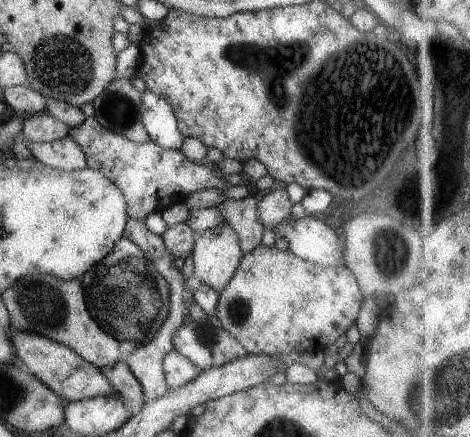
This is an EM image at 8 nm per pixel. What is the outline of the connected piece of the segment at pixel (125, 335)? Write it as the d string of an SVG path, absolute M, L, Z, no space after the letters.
M121 237L101 263L95 263L80 276L84 301L97 325L118 342L147 343L167 317L169 287L160 279L153 263L126 237Z

